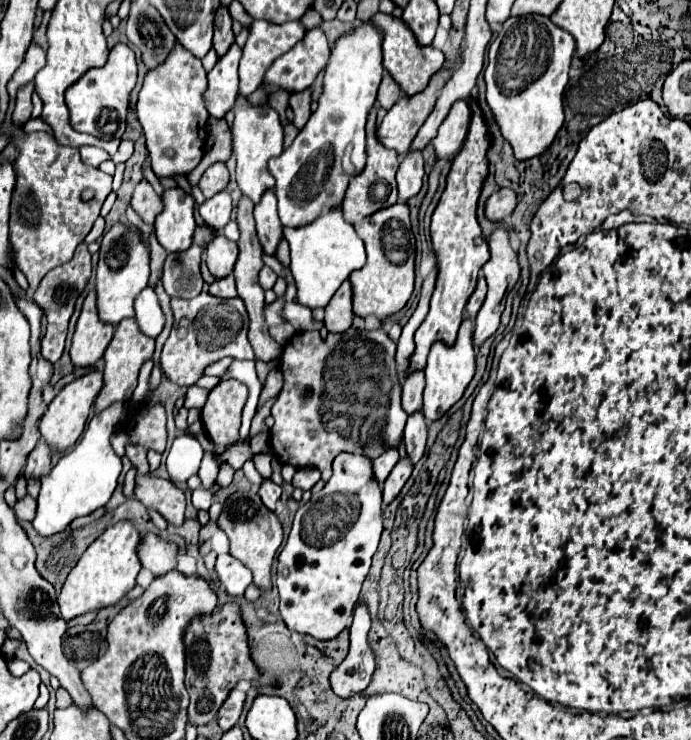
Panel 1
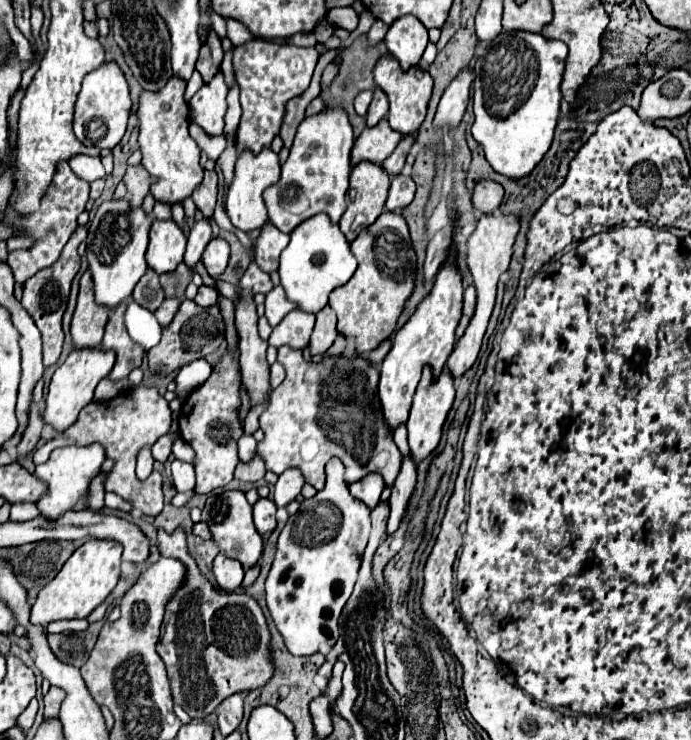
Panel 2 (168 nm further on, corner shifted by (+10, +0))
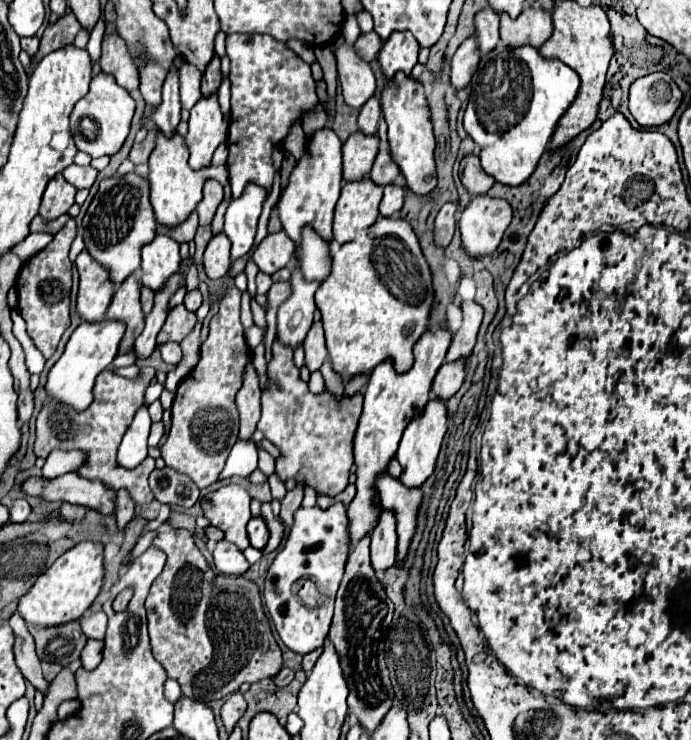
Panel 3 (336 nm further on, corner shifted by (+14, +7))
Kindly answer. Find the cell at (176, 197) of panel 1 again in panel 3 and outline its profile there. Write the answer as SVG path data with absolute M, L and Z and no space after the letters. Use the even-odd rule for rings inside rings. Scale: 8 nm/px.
M156 236L150 244L142 246L140 282L154 292L178 270L180 244L170 236Z

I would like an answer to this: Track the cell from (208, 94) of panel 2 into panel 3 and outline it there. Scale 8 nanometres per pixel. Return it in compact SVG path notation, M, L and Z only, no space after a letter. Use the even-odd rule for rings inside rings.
M218 94L202 96L190 110L186 144L190 148L190 166L204 168L210 166L210 158L220 142L226 140L226 124L222 120L222 110L218 104Z

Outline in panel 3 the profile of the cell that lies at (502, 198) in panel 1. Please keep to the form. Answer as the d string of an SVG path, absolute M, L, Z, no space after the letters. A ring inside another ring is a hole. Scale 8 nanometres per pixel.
M476 154L466 156L466 164L464 164L464 172L462 172L462 184L468 190L468 194L472 196L482 196L486 194L492 186L494 186L494 178L486 176L486 172L482 172L480 160Z

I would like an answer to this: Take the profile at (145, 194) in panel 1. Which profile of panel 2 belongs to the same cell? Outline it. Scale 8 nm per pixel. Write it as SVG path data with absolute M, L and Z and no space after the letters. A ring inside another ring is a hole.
M142 165L128 167L128 171L124 175L124 183L128 187L128 197L134 203L134 207L142 205L142 199L146 197L148 187L150 187L150 173L146 173L146 169Z

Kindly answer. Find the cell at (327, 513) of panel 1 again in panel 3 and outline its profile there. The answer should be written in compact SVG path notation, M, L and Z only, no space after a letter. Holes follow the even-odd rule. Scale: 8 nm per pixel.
M332 504L326 510L318 506L312 508L300 506L294 512L294 524L286 538L286 544L274 558L264 580L264 604L282 642L290 650L298 654L308 654L324 644L330 630L334 598L344 576L348 554L350 554L350 518L346 516L344 504ZM300 578L310 578L316 584L316 590L322 594L320 602L314 608L308 608L302 602L302 598L296 592L292 592L292 584Z

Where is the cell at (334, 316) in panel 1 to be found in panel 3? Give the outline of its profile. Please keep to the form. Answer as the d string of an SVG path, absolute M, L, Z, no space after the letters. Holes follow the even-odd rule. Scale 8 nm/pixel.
M316 320L304 340L304 352L306 352L306 366L310 372L318 370L322 362L328 358L326 352L326 338L324 338L324 328L322 320Z

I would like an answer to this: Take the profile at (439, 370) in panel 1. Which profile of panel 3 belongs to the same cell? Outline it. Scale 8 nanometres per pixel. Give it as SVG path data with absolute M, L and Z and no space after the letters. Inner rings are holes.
M432 398L432 400L428 400L426 408L422 408L416 416L412 416L412 420L406 426L404 436L400 440L398 452L396 452L396 460L404 468L400 480L406 486L420 486L432 474L444 434L446 434L446 404L442 400L434 400Z

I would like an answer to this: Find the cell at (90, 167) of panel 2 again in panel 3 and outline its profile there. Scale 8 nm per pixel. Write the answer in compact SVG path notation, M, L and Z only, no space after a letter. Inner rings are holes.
M70 164L68 168L64 168L64 178L74 184L76 188L90 188L98 176L98 170L92 166L78 166L78 164Z

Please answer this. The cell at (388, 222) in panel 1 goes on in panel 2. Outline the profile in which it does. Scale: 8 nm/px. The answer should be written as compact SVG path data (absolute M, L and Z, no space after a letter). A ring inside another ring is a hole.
M384 211L376 223L366 227L366 231L360 231L350 245L350 251L358 261L358 269L346 285L332 291L330 307L338 315L338 333L354 339L356 355L366 355L382 341L390 339L396 329L404 303L414 291L416 253L406 221L402 215L390 211Z

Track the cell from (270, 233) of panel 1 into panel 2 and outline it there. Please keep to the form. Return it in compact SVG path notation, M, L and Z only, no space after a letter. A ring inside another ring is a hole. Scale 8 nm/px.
M266 223L258 237L254 261L262 271L272 273L278 269L278 257L286 249L286 245L288 245L288 235L278 231L276 227L270 227L270 223Z

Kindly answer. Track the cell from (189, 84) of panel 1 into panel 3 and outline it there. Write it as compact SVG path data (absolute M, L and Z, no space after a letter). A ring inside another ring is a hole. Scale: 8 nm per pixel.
M158 132L156 146L150 154L150 202L156 214L156 220L166 226L176 226L188 218L188 214L196 208L196 204L202 200L202 186L204 180L215 179L223 186L229 183L229 172L226 165L200 168L198 172L188 166L188 148L186 140L176 136L166 136Z

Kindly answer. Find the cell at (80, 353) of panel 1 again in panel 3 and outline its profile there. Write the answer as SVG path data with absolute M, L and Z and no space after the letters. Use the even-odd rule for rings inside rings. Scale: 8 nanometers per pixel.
M82 250L76 258L76 268L80 272L80 290L76 304L78 316L84 322L98 322L106 316L114 294L108 270L102 268L86 250Z

